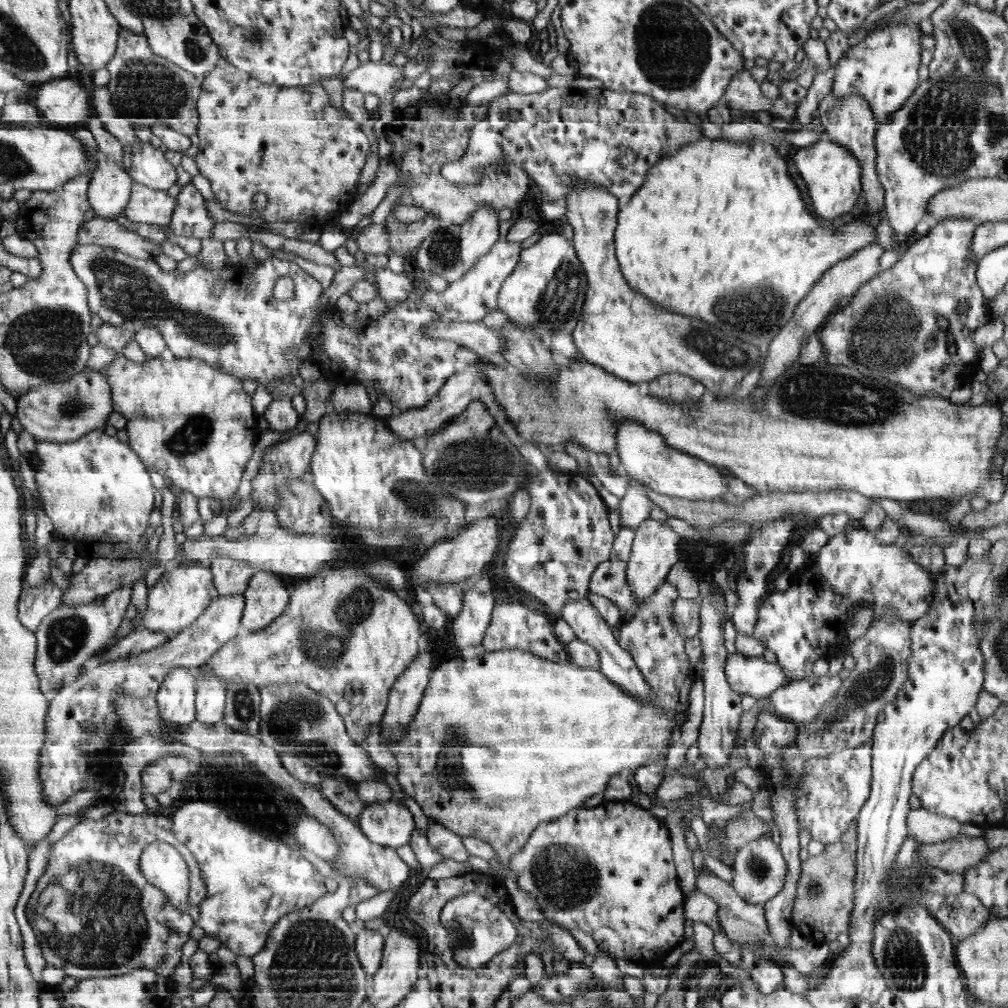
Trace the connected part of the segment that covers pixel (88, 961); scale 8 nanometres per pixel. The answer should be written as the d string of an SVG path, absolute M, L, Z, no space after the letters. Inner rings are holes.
M171 812L165 816L145 814L145 816L129 816L129 814L109 814L107 818L93 822L83 820L67 838L53 844L51 848L51 866L47 874L39 880L39 886L33 898L27 904L27 918L33 926L33 932L41 944L43 958L47 966L55 968L81 968L83 982L95 978L113 978L131 974L133 970L157 970L161 976L171 978L177 964L181 964L183 946L189 942L193 926L197 922L189 914L189 910L181 910L173 904L173 900L157 886L147 882L147 876L141 870L141 858L147 846L155 842L169 842L181 850L189 864L189 902L191 906L201 906L207 900L207 888L201 882L203 872L195 854L187 844L179 840L175 834L175 824L171 820ZM129 834L137 838L137 844L129 844Z

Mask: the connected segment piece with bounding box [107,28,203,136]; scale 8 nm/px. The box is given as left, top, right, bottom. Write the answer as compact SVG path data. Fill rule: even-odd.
M121 30L121 42L117 56L107 64L111 72L111 82L107 88L113 92L113 104L119 108L123 118L129 116L165 116L165 118L193 118L195 116L195 132L185 132L185 136L197 134L199 128L199 112L197 100L203 94L203 82L197 80L191 72L181 66L169 62L159 56L149 44L147 36L139 36L131 30Z

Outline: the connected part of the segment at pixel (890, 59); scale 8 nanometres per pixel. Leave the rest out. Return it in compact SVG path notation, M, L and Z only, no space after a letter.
M903 24L903 26L889 26L871 30L865 40L851 46L837 62L835 82L831 92L835 96L847 96L851 92L861 94L869 100L873 110L873 118L877 124L889 120L889 114L901 110L909 96L917 90L917 68L919 68L919 32L917 24Z

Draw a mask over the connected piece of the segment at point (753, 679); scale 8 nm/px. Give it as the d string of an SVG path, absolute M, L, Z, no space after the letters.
M729 654L725 664L725 678L733 692L751 694L755 700L765 698L779 688L793 682L787 670L777 662L765 662L761 658L747 658L741 654Z

